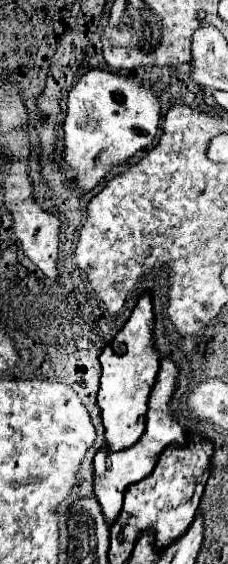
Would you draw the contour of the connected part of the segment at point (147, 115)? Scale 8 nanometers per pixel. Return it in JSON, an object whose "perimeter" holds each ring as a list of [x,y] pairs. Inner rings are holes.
{"perimeter":[[[91,69],[85,73],[79,83],[73,87],[69,93],[67,101],[67,117],[65,117],[65,163],[75,171],[73,181],[81,191],[91,191],[107,173],[109,167],[127,161],[133,157],[137,151],[149,147],[157,135],[161,121],[161,99],[159,91],[153,87],[145,85],[137,77],[125,77],[125,75],[115,75],[105,69]]]}

